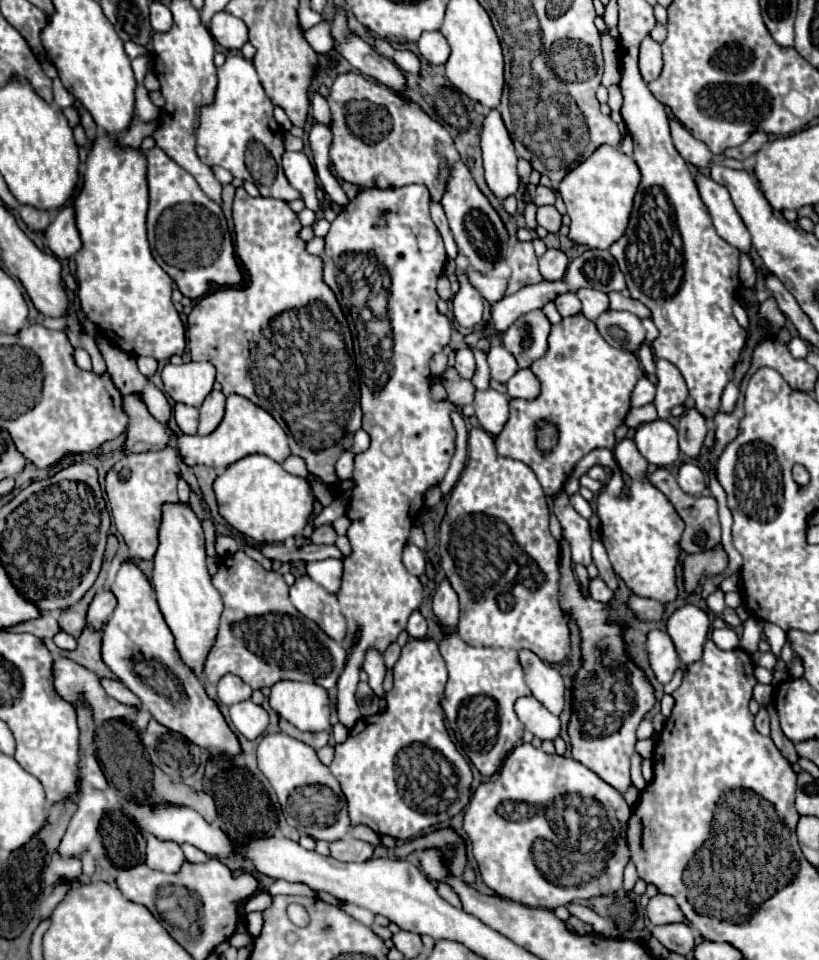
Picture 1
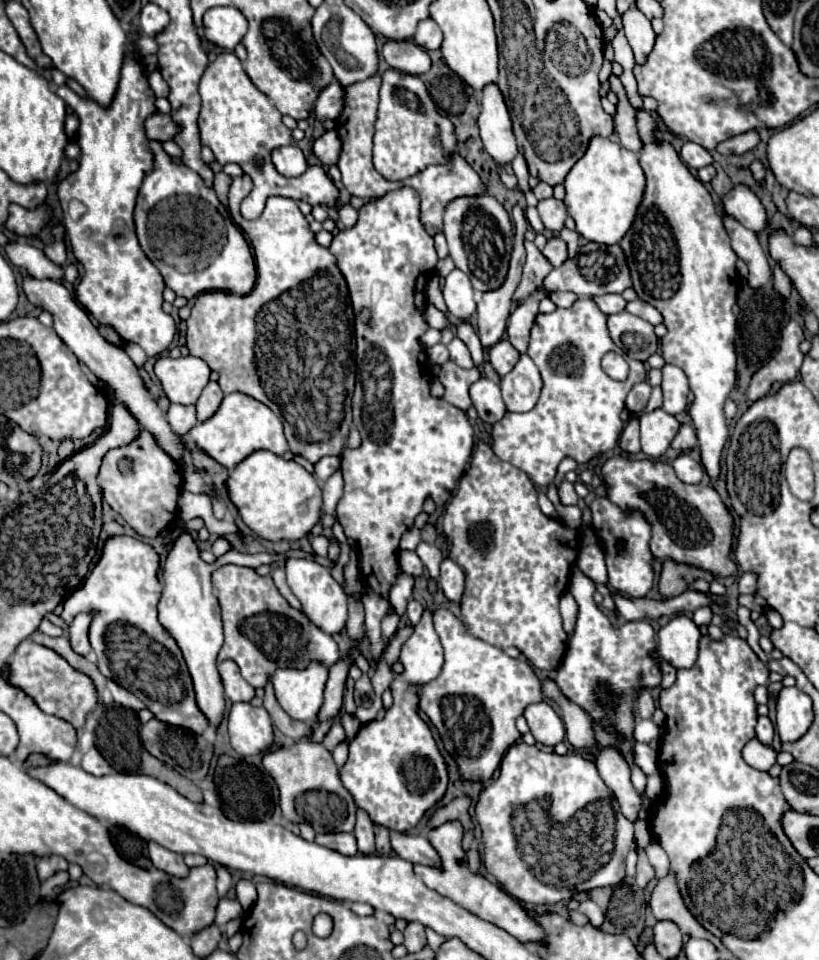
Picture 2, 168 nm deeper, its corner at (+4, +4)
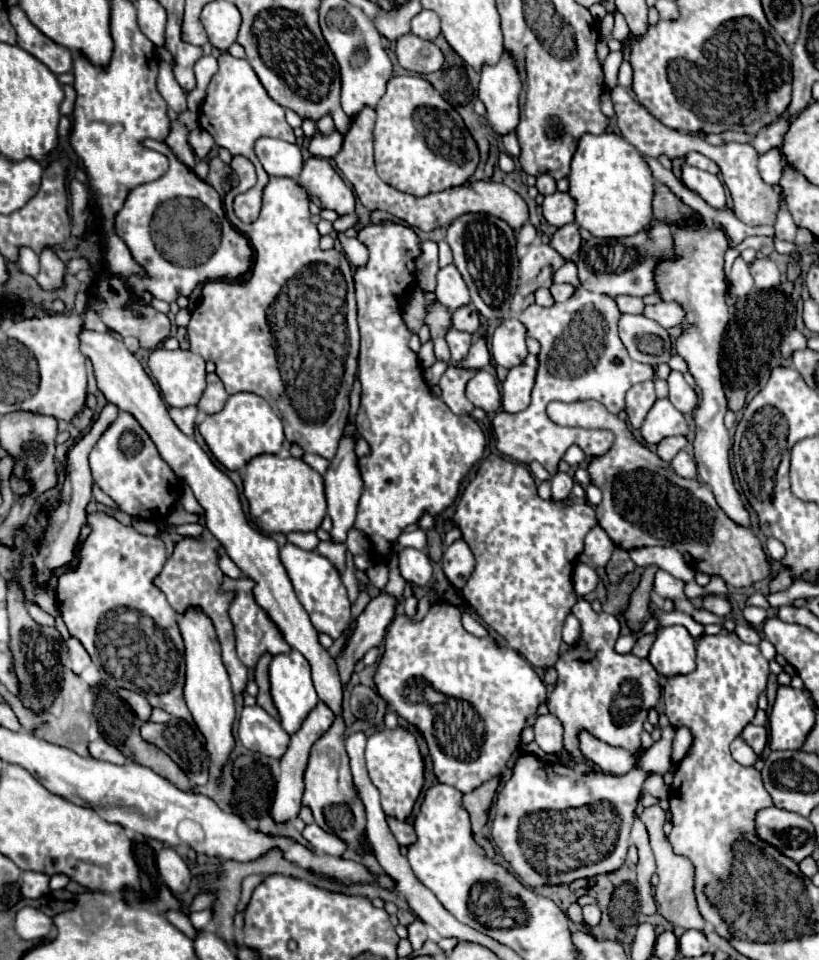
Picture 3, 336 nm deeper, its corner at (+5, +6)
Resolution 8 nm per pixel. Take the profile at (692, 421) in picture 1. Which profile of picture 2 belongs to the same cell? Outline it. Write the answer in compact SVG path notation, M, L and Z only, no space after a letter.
M683 423L681 429L679 429L679 433L677 433L677 437L673 439L671 447L673 447L675 451L689 451L689 449L693 449L695 445L697 445L697 433L695 433L693 425Z

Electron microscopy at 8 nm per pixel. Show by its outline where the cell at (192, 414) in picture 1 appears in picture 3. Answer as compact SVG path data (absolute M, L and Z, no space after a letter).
M170 407L172 421L188 437L194 437L194 421L196 421L196 415L198 415L198 409L196 407L184 407L184 409Z

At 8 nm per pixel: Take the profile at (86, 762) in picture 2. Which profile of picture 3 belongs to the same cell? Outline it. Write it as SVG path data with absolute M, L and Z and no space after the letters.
M98 739L98 741L92 741L90 743L90 755L94 759L108 761L108 763L116 763L116 765L124 765L126 763L124 753L118 747L114 747L108 741L104 741L104 739Z

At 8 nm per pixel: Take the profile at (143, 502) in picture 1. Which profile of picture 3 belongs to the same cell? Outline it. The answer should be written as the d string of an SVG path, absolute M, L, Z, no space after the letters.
M126 411L118 413L118 417L94 445L90 453L90 469L94 483L106 495L110 495L124 513L138 519L154 523L162 521L164 517L168 517L168 513L180 497L178 477L172 473L172 469L168 469L150 435Z

